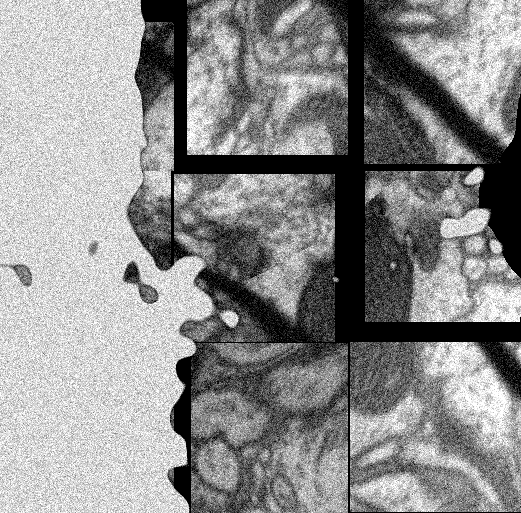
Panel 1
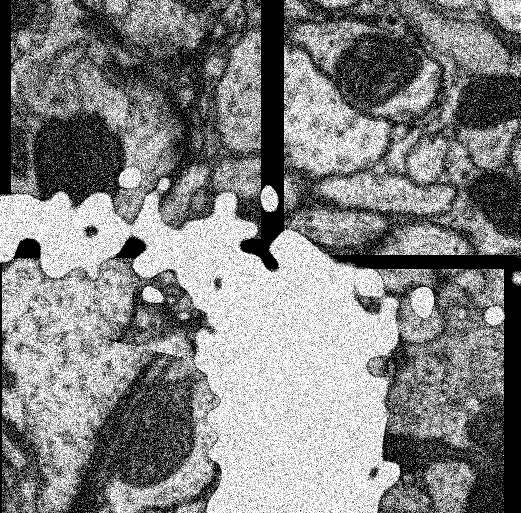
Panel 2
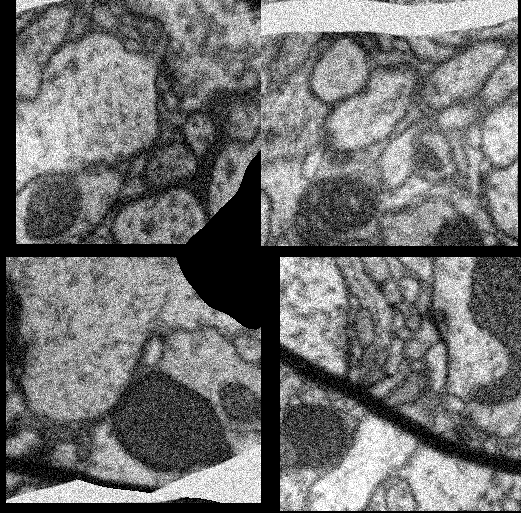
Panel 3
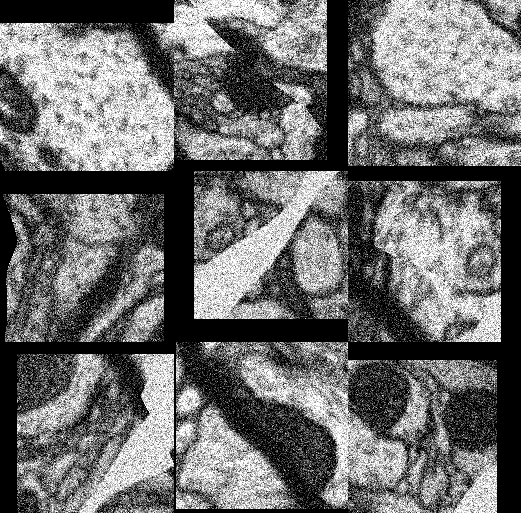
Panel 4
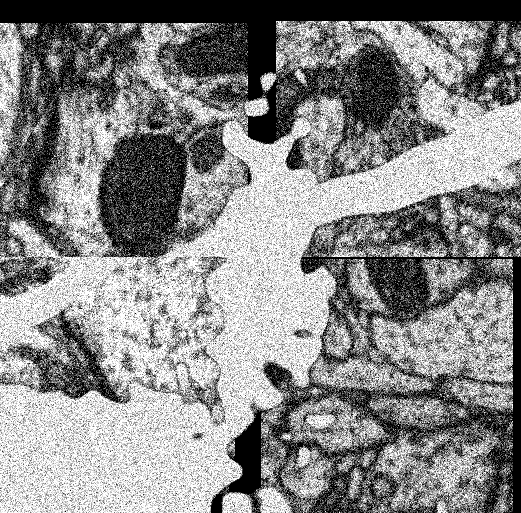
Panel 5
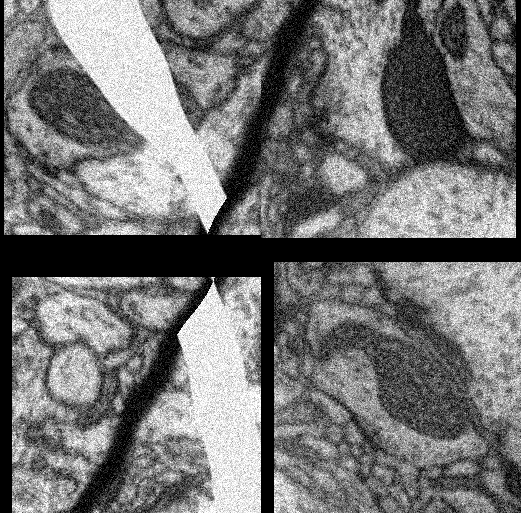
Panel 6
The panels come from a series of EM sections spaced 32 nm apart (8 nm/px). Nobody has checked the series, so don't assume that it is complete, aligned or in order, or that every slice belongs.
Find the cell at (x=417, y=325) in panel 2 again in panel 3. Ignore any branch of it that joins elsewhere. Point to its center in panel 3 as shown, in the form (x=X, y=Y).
(x=341, y=69)

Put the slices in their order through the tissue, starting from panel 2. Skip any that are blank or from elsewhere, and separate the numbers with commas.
2, 5, 4, 1, 6, 3

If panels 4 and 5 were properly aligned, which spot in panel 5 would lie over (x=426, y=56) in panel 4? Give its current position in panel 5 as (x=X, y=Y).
(x=493, y=348)

